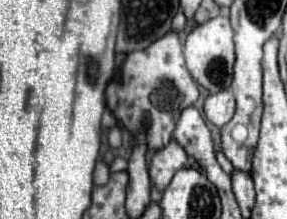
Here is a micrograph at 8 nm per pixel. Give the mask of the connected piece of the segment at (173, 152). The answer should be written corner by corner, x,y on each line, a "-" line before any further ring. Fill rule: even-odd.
172,140
166,148
158,150
158,152
152,156
150,168
148,168
148,170
150,170
150,180
152,180
154,188
156,188
158,192
162,192
162,190
170,184
172,176
174,176
180,168
186,166
186,162
188,162
188,156
186,156
186,152
182,150
182,146
180,146
176,140

